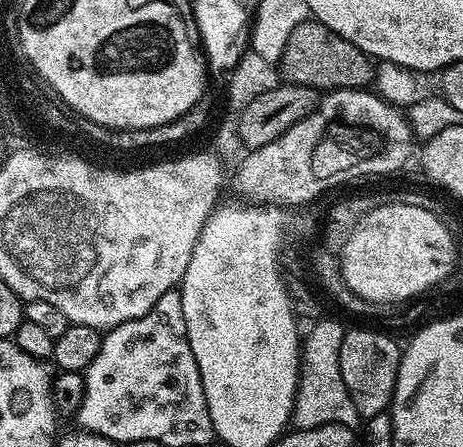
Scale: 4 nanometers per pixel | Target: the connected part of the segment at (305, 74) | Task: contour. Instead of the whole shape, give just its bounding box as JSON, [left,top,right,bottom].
[279,19,374,91]

